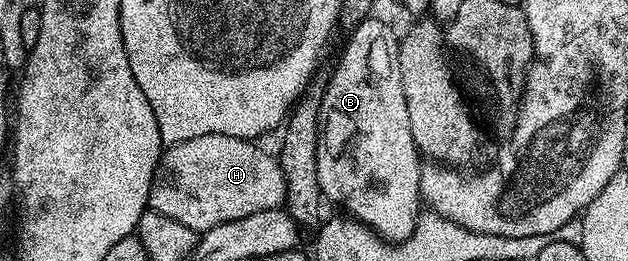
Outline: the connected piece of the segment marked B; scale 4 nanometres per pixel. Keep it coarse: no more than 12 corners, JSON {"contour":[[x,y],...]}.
{"contour":[[348,32],[324,84],[322,196],[394,244],[423,214],[398,32]]}

